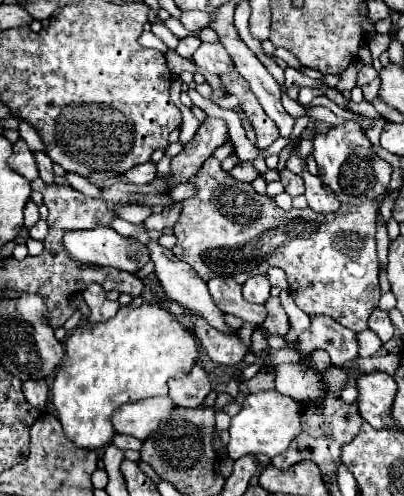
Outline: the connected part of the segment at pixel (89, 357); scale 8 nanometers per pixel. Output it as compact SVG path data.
M141 304L139 308L121 306L119 312L103 324L75 328L65 342L65 360L59 372L55 372L55 382L51 388L53 406L59 412L59 420L65 436L79 448L95 450L103 448L113 438L113 426L109 416L123 404L137 402L153 396L167 396L167 382L187 374L199 358L199 348L193 332L183 326L171 312L163 310L159 304Z

